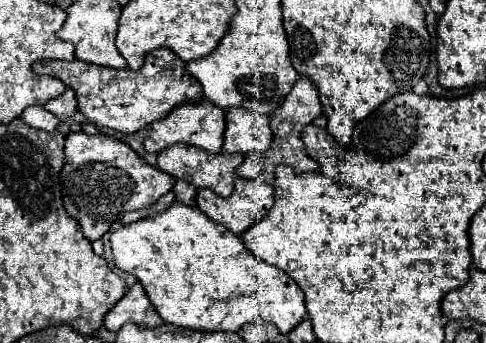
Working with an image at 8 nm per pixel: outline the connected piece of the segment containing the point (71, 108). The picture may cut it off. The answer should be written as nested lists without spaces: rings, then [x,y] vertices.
[[[67,88],[61,96],[55,96],[53,100],[47,100],[47,104],[43,106],[47,112],[55,114],[59,120],[67,120],[75,114],[77,110],[77,102],[75,102],[75,94],[71,88]]]

